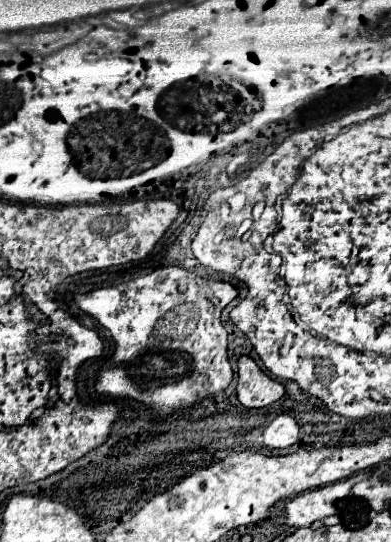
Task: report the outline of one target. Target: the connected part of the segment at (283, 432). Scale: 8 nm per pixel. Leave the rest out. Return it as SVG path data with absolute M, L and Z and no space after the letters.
M277 415L263 431L263 443L271 449L285 449L297 441L299 423L291 415Z

